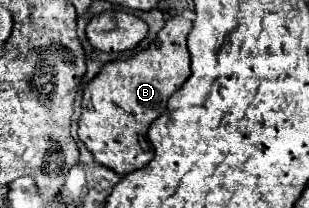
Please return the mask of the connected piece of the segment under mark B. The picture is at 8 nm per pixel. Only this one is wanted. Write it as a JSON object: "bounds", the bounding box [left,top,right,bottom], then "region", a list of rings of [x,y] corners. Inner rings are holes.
{"bounds":[78,16,192,176],"region":[[[174,16],[158,32],[156,40],[136,56],[128,60],[114,60],[102,68],[102,72],[88,82],[82,98],[82,116],[78,122],[78,136],[86,142],[94,160],[120,176],[144,168],[154,150],[150,150],[146,130],[166,110],[168,98],[190,76],[190,54],[186,48],[192,20],[186,16]]]}

